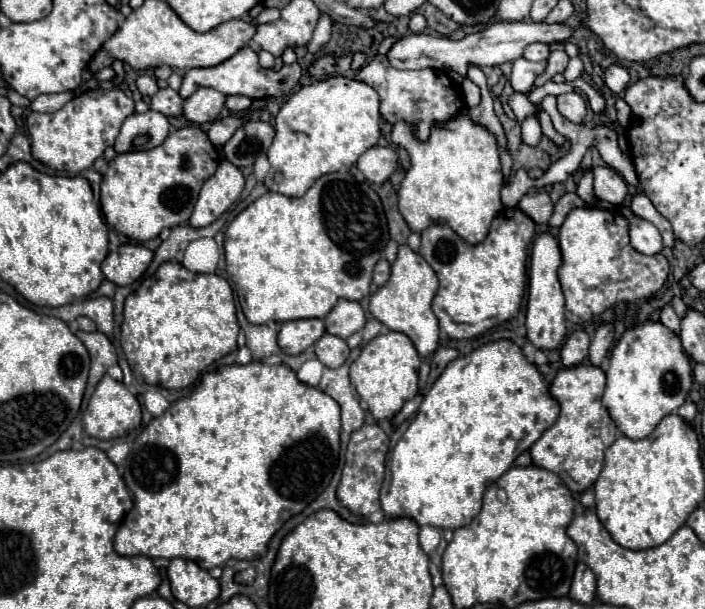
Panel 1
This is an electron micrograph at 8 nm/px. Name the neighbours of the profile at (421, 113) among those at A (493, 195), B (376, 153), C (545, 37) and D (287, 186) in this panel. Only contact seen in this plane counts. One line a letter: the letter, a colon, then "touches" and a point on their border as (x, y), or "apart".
A: touches (432, 129)
B: apart
C: touches (409, 68)
D: touches (373, 89)

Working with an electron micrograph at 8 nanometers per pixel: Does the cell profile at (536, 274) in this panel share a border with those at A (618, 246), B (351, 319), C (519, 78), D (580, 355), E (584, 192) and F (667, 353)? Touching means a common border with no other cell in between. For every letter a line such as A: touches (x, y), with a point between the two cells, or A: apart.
A: touches (559, 280)
B: apart
C: apart
D: touches (563, 342)
E: apart
F: apart

